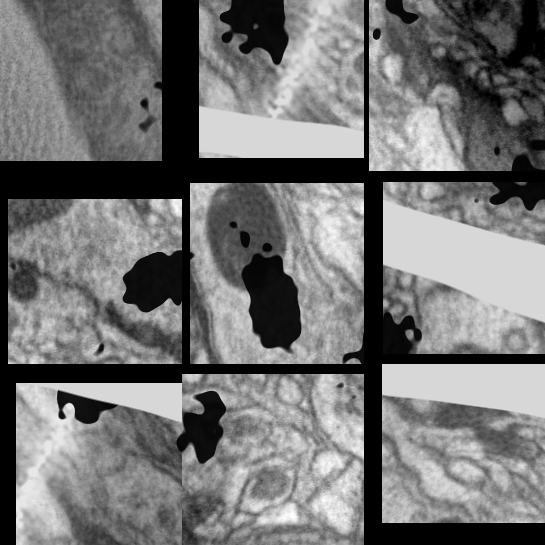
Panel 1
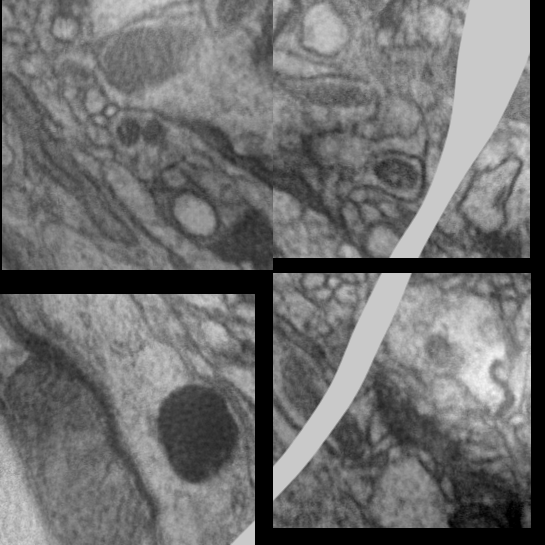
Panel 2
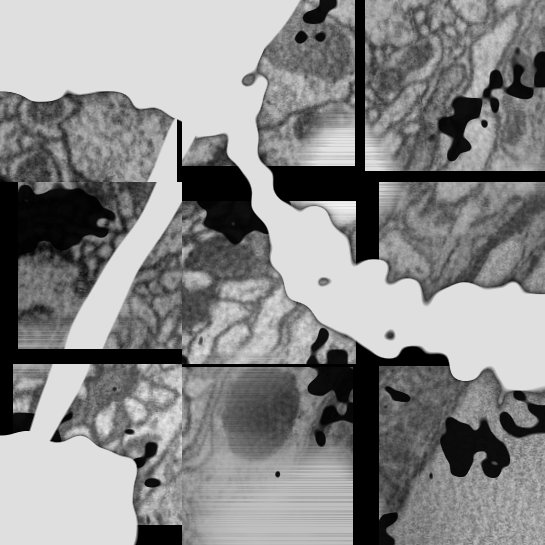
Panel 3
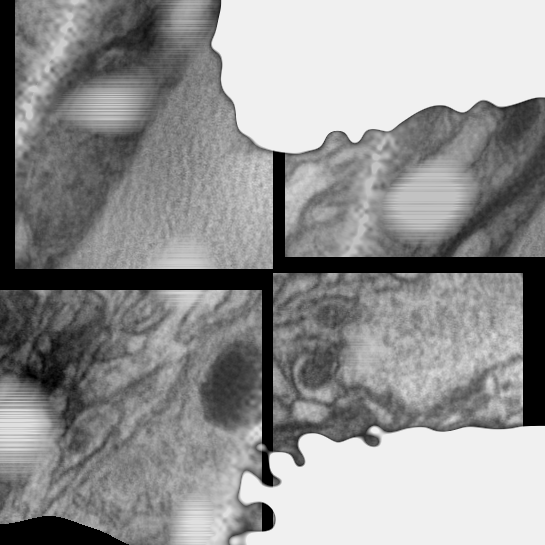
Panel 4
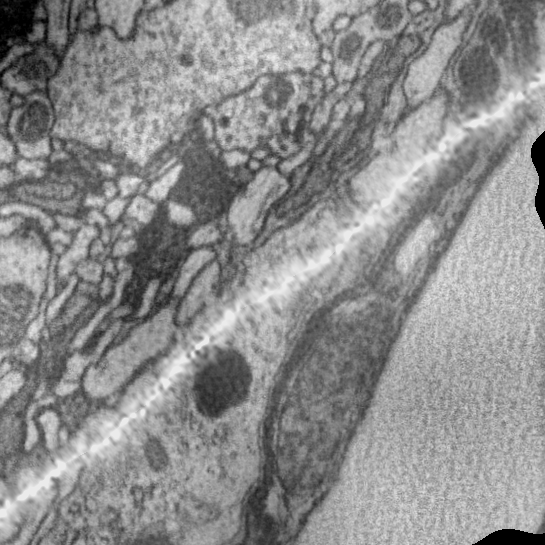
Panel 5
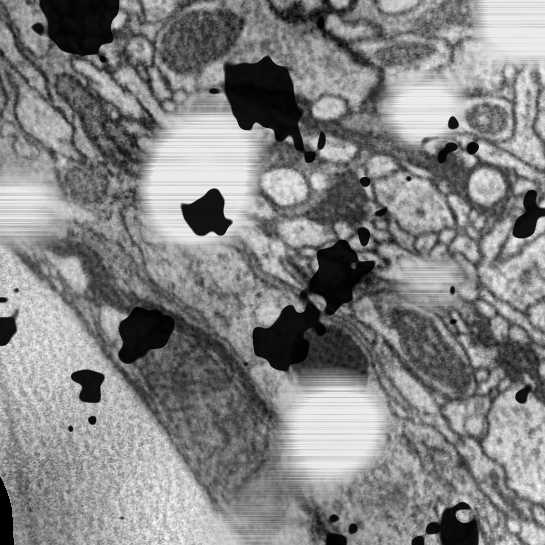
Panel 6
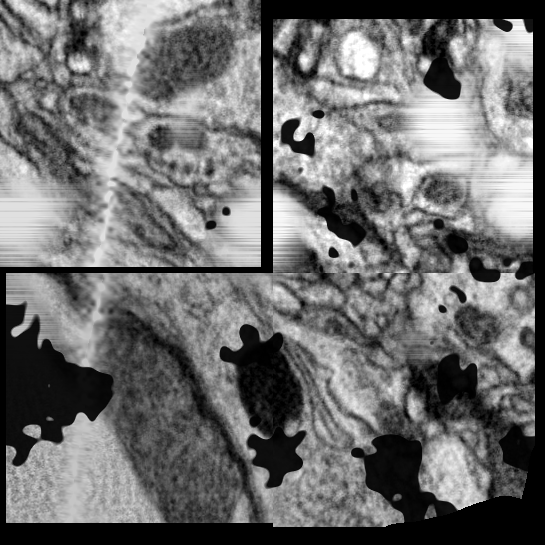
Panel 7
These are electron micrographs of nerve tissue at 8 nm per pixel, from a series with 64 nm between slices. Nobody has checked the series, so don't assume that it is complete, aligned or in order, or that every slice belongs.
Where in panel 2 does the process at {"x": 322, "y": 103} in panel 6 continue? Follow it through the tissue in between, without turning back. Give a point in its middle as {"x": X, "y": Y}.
{"x": 243, "y": 148}

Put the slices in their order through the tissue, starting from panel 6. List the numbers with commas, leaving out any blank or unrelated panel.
6, 2, 7, 1, 3, 4, 5

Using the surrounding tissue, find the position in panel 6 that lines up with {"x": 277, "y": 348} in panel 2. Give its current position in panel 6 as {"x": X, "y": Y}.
{"x": 398, "y": 312}

